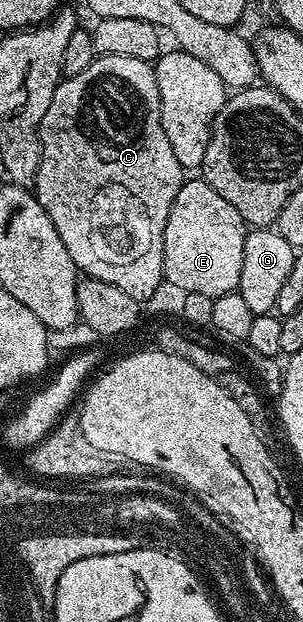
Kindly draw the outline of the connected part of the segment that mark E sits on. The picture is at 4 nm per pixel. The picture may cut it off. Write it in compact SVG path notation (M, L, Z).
M188 178L181 185L177 197L173 197L173 205L169 209L169 217L165 221L163 234L163 277L169 284L180 287L180 292L205 293L210 299L236 290L241 281L241 261L245 253L245 237L249 227L243 222L241 213L213 189L206 179Z

